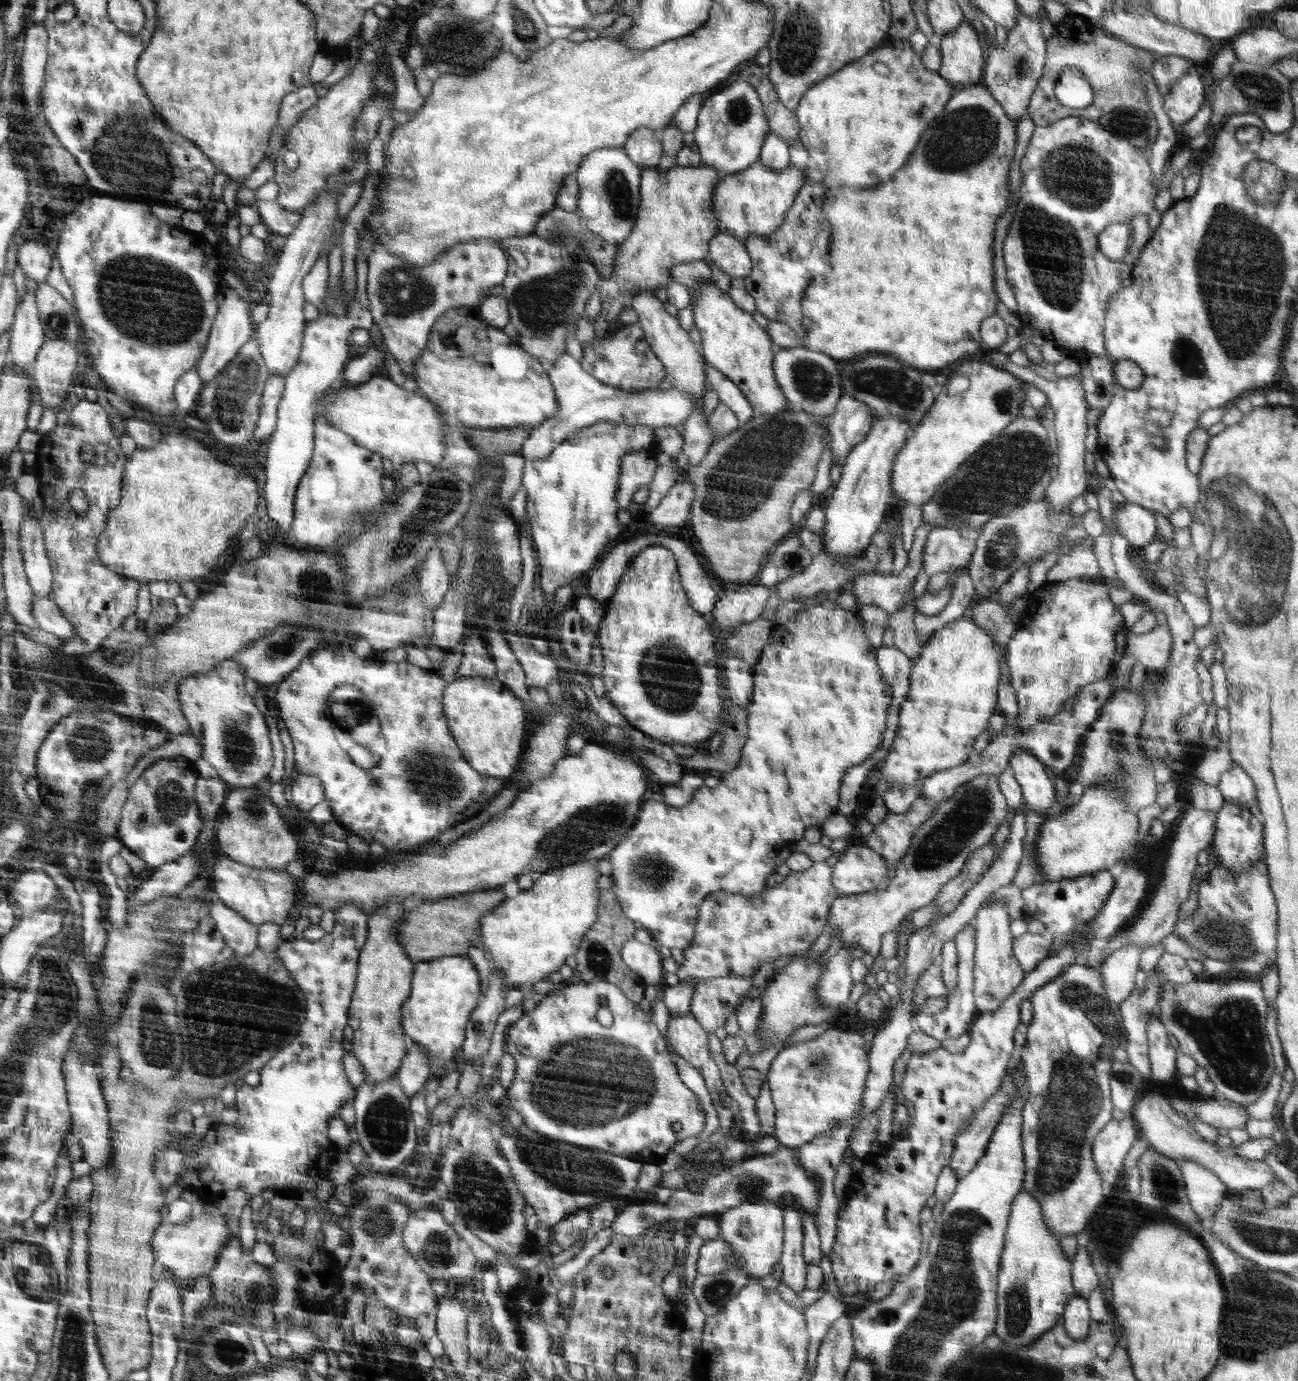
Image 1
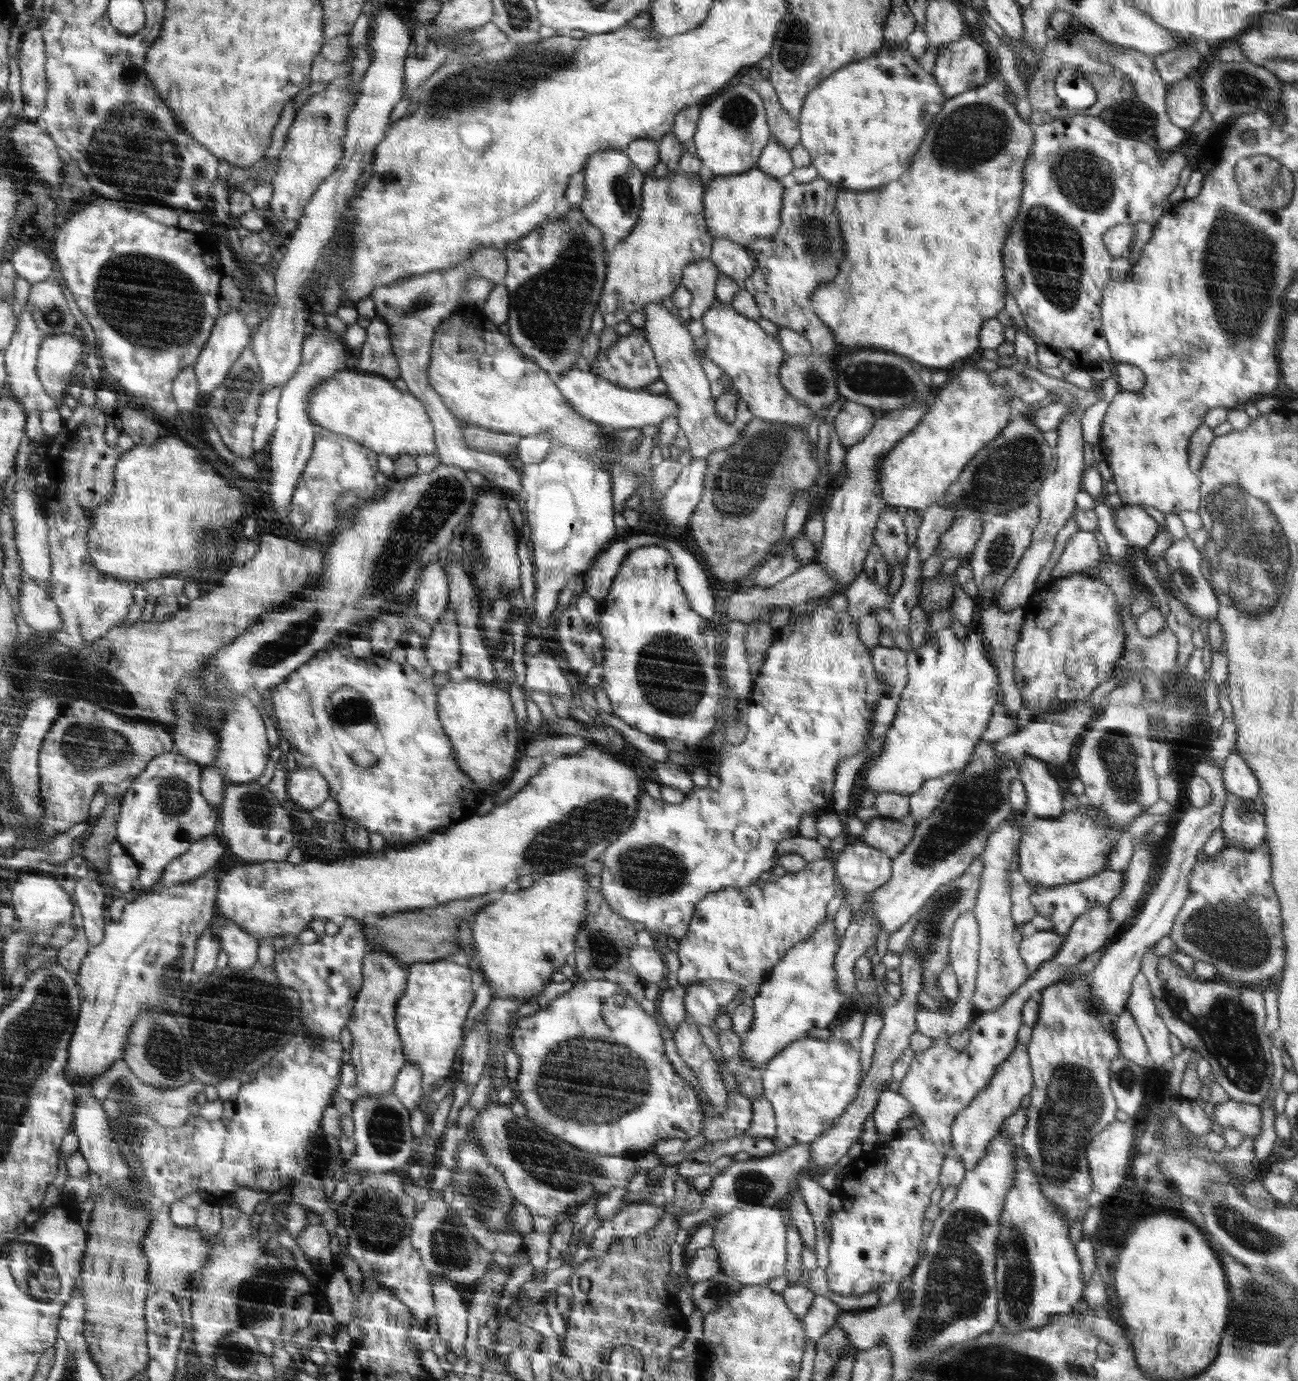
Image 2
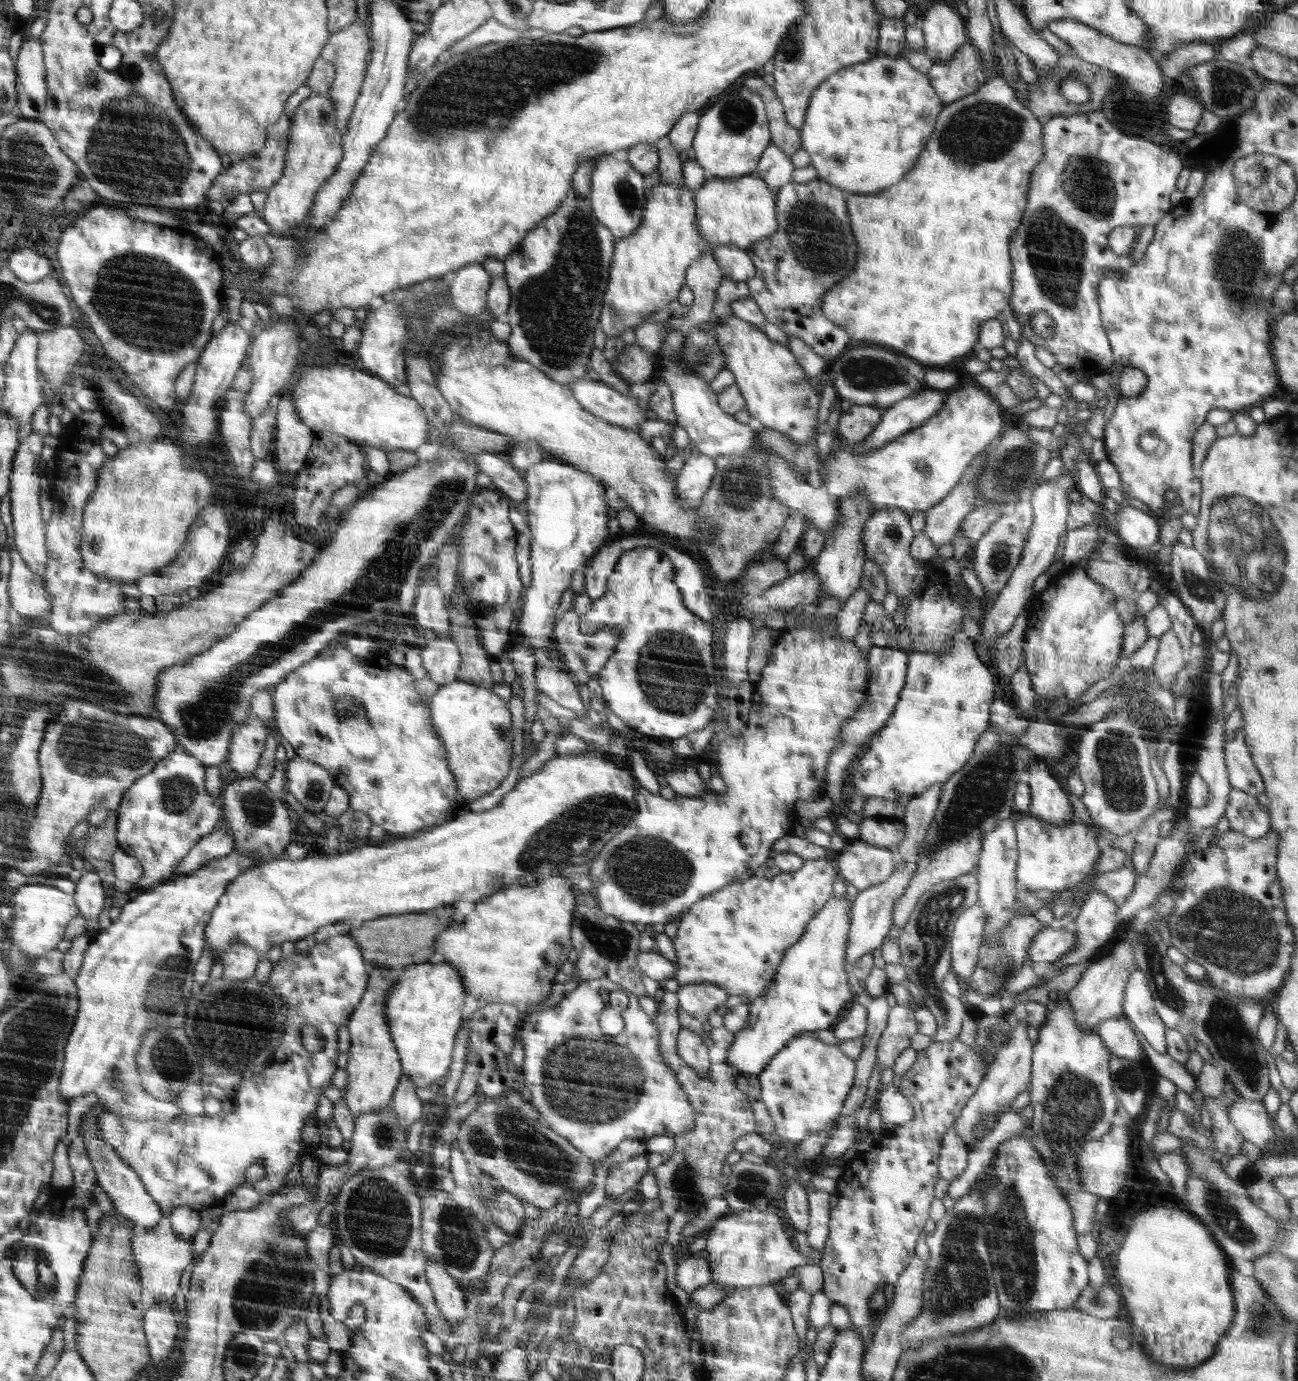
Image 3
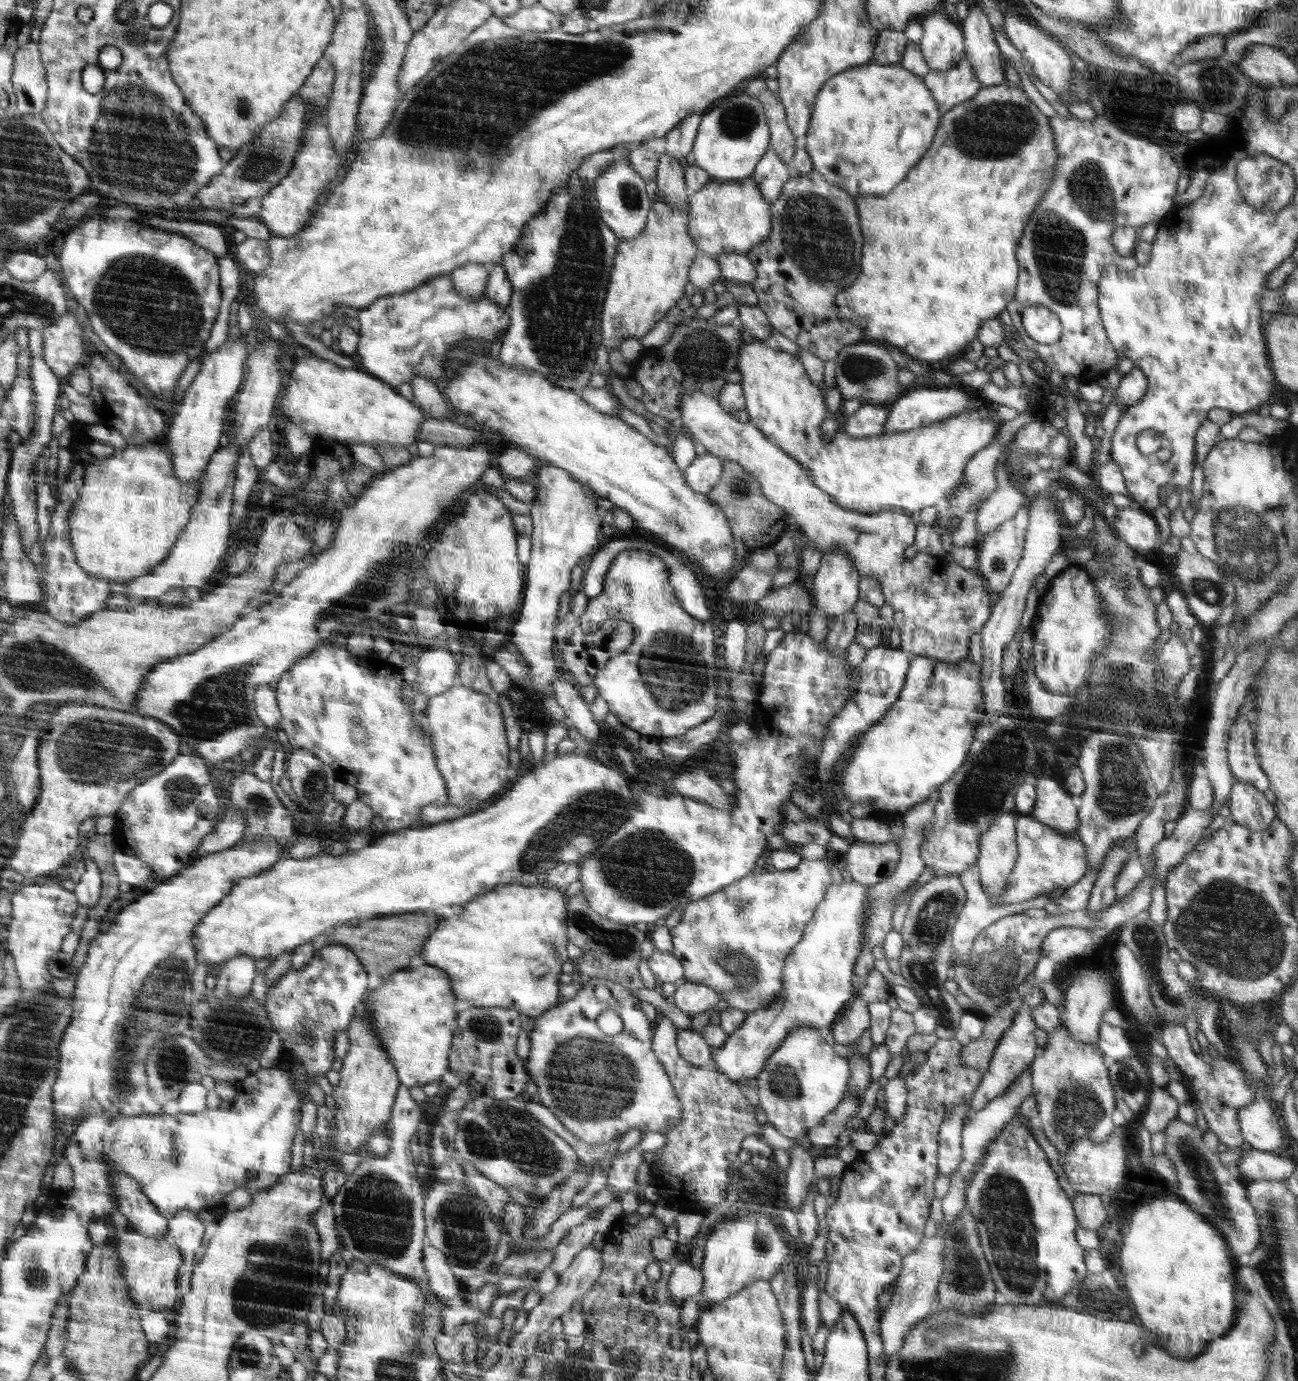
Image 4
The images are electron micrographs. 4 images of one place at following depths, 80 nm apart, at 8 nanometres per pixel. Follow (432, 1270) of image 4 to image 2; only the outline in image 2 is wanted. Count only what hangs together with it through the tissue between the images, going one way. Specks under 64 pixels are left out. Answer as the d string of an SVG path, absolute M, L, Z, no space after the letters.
M432 1275L436 1294L436 1312L439 1314L440 1338L446 1340L448 1351L460 1357L466 1349L466 1308L458 1294L458 1290L452 1286L452 1282L444 1277Z

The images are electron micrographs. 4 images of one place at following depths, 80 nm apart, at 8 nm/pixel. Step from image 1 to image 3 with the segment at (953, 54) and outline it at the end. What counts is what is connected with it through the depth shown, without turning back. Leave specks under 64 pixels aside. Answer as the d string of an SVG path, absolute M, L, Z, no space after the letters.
M966 42L960 45L960 48L958 48L950 60L933 63L925 76L930 78L935 91L939 95L939 99L946 106L948 103L954 103L965 96L974 94L983 84L986 84L984 71L983 60L976 47L972 46L972 43Z

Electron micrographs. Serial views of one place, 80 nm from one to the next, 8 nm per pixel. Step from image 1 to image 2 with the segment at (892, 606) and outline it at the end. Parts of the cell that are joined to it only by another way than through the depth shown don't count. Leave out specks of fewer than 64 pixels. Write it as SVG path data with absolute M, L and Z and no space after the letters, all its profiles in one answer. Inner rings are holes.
M936 502L923 511L923 519L915 541L918 558L922 564L935 553L940 536L952 526L954 521L958 520L955 518L957 514L951 508ZM863 570L854 584L844 590L844 593L849 600L849 607L846 612L856 620L868 611L875 610L875 608L889 609L888 586L881 588Z

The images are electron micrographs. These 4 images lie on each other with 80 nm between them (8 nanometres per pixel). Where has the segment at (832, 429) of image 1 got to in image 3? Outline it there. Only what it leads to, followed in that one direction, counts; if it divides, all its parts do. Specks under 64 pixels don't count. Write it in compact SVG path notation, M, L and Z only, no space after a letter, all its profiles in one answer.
M852 405L848 412L842 412L838 422L838 434L842 443L861 443L882 420L883 410L866 405Z

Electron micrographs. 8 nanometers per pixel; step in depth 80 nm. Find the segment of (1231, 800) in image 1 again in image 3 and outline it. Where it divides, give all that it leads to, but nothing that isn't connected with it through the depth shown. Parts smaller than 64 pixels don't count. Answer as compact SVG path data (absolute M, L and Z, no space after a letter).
M1238 729L1235 738L1225 744L1228 781L1232 789L1239 789L1249 796L1258 797L1265 792L1264 781L1258 773L1252 755L1245 745L1244 729Z

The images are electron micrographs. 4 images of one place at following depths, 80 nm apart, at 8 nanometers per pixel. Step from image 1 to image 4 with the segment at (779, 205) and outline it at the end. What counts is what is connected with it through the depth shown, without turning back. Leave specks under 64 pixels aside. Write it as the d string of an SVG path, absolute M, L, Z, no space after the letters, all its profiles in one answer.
M753 178L739 181L711 180L689 196L689 235L701 253L717 258L723 252L746 254L771 234L771 205Z

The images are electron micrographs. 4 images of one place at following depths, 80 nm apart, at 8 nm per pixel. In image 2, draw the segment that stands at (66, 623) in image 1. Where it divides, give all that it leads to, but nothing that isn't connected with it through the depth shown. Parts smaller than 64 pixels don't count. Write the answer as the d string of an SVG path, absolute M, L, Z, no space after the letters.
M23 570L23 591L18 600L18 610L34 632L58 634L63 626L59 604L53 599L50 589L45 589L37 580Z

